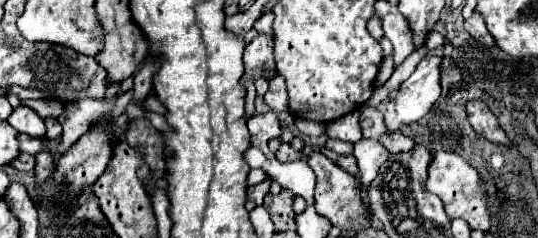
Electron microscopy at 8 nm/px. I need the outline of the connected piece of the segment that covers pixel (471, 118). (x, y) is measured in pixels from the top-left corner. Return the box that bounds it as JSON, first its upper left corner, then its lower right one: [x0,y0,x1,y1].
[466,100,510,146]

